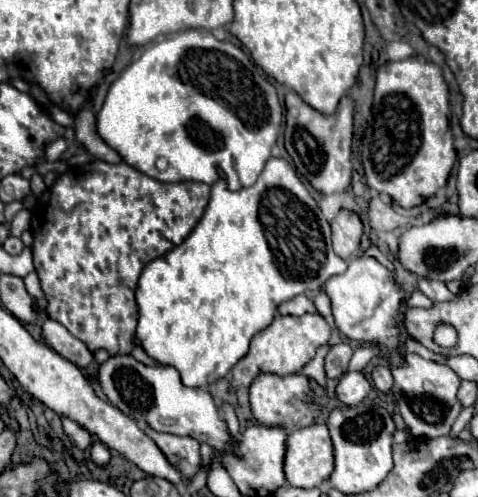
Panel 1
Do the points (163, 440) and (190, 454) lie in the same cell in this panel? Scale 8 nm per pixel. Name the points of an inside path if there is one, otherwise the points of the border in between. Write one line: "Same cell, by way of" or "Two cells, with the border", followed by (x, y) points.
Same cell, by way of (188, 446)

